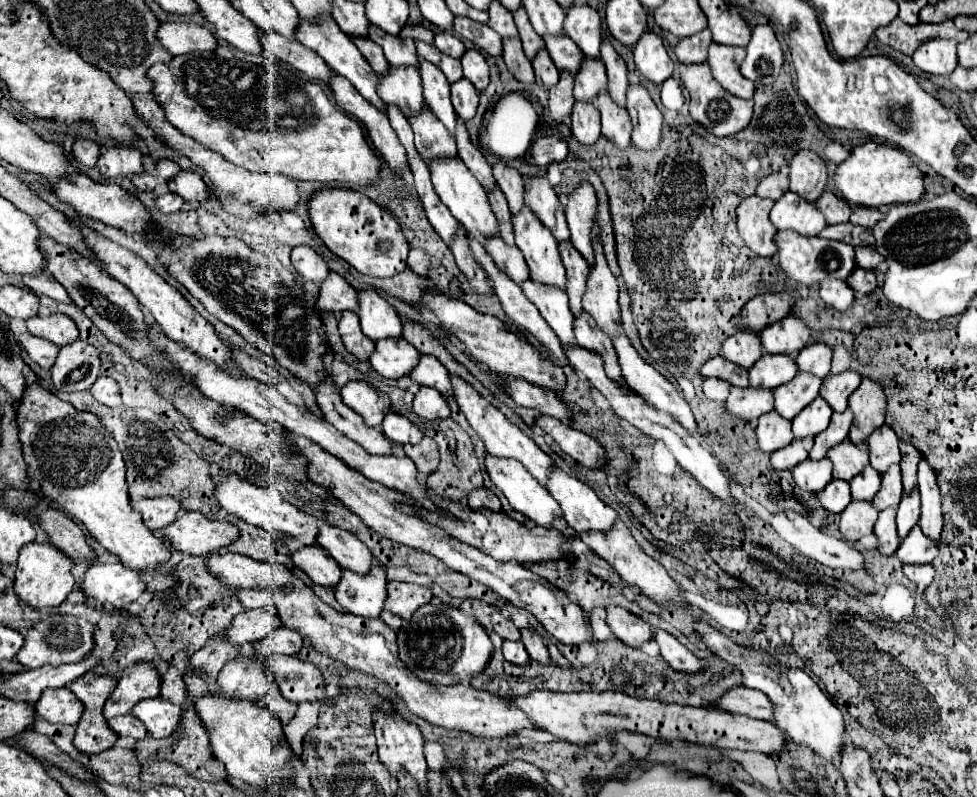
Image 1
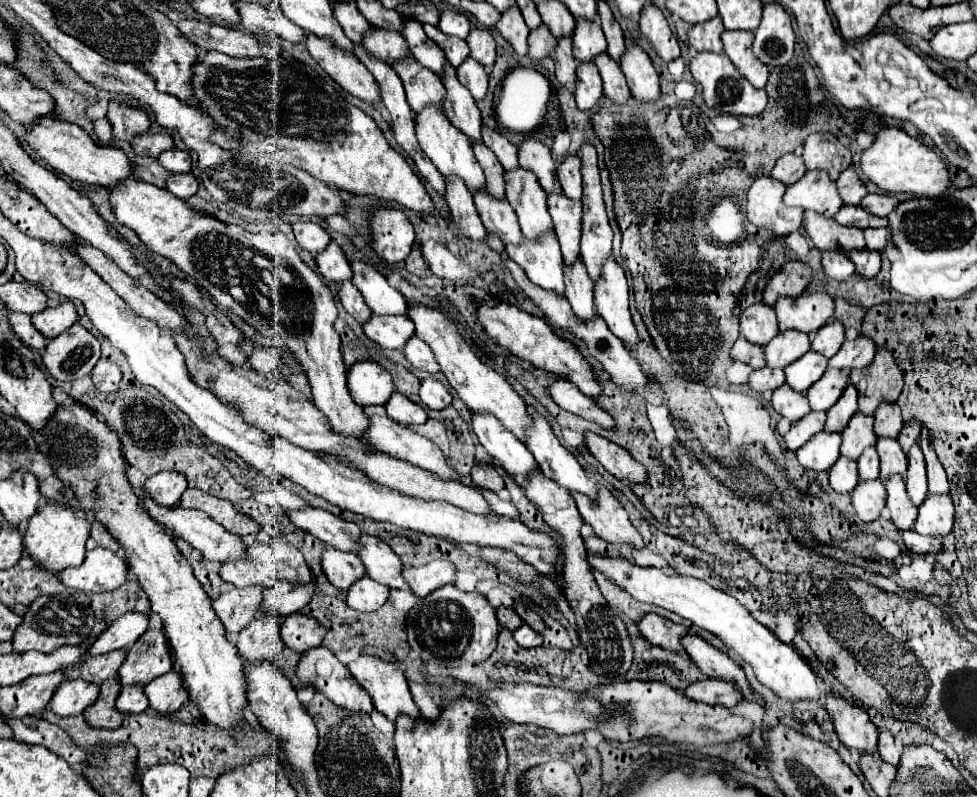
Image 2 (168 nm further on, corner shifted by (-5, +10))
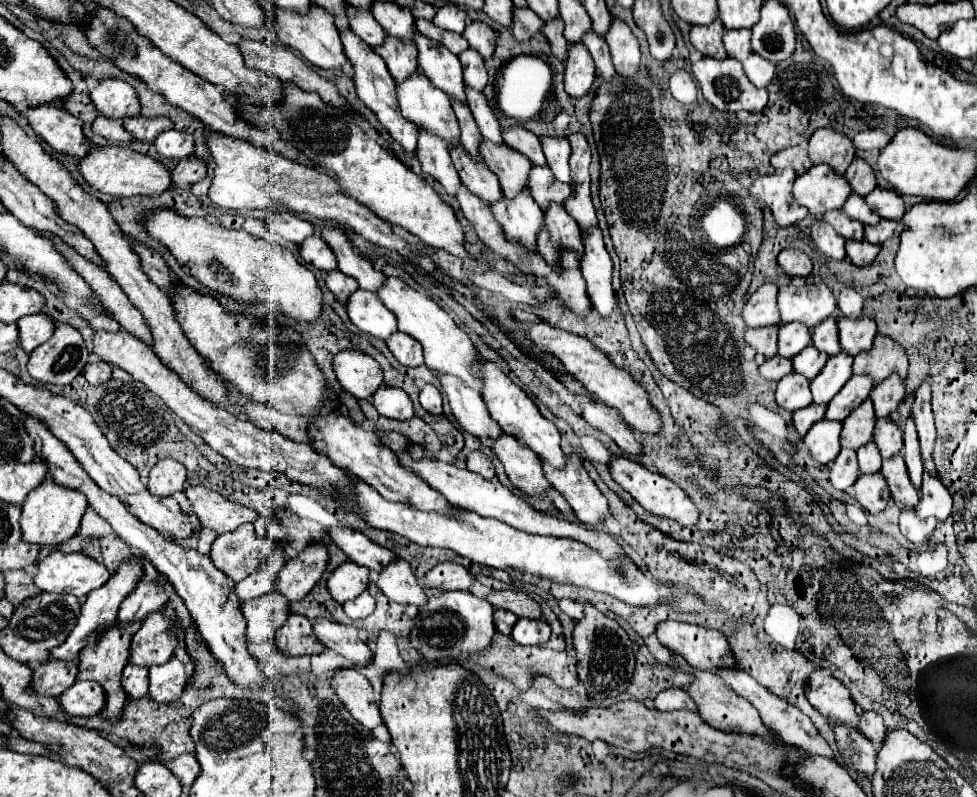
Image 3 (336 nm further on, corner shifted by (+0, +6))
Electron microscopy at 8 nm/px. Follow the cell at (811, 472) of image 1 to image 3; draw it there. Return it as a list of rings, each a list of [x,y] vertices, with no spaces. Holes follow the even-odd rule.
[[[820,419],[806,433],[804,443],[808,445],[812,457],[818,463],[828,465],[828,463],[832,463],[836,459],[836,455],[840,453],[840,431],[842,431],[842,423],[840,421]]]

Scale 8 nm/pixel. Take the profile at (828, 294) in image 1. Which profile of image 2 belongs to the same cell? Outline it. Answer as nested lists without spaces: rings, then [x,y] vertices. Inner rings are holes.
[[[823,255],[823,273],[827,279],[845,283],[855,275],[855,267],[847,255]]]

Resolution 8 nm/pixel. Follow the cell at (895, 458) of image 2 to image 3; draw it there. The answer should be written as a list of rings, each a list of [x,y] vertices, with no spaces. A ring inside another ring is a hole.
[[[878,419],[874,429],[874,443],[878,445],[882,457],[888,459],[902,449],[902,429],[890,419]]]

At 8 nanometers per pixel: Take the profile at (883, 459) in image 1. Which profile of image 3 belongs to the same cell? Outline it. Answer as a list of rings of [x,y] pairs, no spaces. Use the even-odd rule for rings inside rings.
[[[892,373],[888,379],[878,383],[876,387],[872,387],[870,399],[874,403],[876,417],[884,419],[892,411],[896,411],[896,407],[904,399],[904,395],[906,395],[906,381],[900,375],[896,375],[896,373]]]

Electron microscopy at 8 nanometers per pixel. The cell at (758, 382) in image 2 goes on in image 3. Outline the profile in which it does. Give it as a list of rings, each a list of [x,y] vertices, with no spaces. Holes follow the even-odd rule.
[[[774,355],[770,359],[766,359],[762,365],[760,365],[760,373],[764,379],[770,379],[770,381],[780,381],[784,375],[792,373],[792,359],[784,359],[780,355]]]

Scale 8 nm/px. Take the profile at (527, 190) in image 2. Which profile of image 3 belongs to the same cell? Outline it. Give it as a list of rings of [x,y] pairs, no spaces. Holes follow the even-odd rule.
[[[480,139],[480,155],[498,175],[504,195],[512,197],[528,183],[528,171],[532,169],[530,159],[514,151],[506,143],[492,143],[488,139]]]

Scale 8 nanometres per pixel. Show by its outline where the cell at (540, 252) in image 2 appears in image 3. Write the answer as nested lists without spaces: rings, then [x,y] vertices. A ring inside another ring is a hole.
[[[528,187],[512,199],[504,195],[492,203],[492,213],[512,241],[536,249],[536,235],[542,227],[542,209],[532,199]]]

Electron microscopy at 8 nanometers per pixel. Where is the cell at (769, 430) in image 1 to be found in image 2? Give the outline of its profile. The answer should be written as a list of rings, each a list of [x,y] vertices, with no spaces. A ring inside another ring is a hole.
[[[785,385],[779,387],[777,391],[773,391],[771,407],[783,419],[787,419],[789,423],[795,423],[795,421],[803,419],[811,411],[809,403],[807,403],[807,397],[805,395],[797,395],[797,391],[789,391],[789,387],[785,387]]]

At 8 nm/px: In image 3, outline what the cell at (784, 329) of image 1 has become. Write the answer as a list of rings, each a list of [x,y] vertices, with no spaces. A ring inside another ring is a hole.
[[[824,283],[784,285],[778,293],[782,323],[800,321],[810,329],[822,323],[836,309],[836,297]]]

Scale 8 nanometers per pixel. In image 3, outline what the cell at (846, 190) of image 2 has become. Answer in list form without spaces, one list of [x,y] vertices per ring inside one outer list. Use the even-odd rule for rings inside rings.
[[[854,159],[844,175],[846,175],[848,183],[852,185],[852,191],[858,195],[866,197],[876,187],[874,169],[864,159]]]

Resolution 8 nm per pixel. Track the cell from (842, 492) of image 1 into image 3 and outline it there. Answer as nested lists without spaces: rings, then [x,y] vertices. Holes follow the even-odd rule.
[[[842,449],[840,455],[836,457],[832,469],[830,469],[830,481],[836,489],[852,489],[860,475],[860,467],[856,463],[856,451],[852,449]]]

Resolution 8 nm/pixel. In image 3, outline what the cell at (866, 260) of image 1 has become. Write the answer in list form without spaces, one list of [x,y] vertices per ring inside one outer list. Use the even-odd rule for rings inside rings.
[[[882,219],[878,225],[866,225],[866,229],[864,229],[864,239],[870,241],[870,243],[882,245],[884,241],[900,235],[902,231],[904,231],[904,225],[902,225],[900,221]]]

